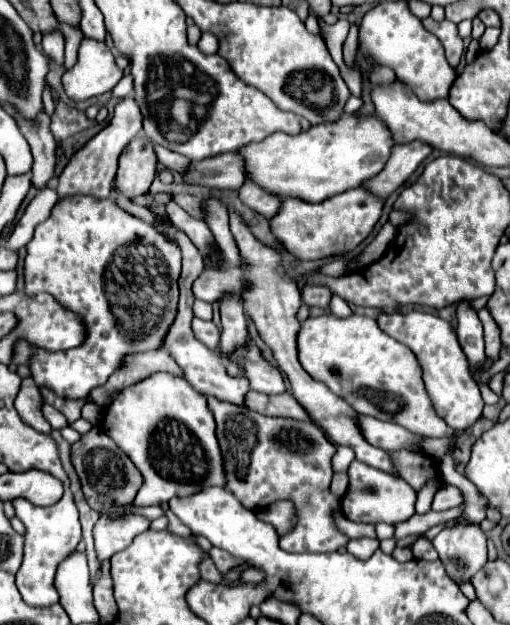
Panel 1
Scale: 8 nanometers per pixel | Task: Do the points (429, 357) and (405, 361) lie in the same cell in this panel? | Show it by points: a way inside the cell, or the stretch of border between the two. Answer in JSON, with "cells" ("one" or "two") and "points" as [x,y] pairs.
{"cells":"two","points":[[377,319],[378,326],[386,334],[392,336],[394,340],[406,344],[414,352],[416,358],[418,358],[423,370],[426,390],[437,412]]}

